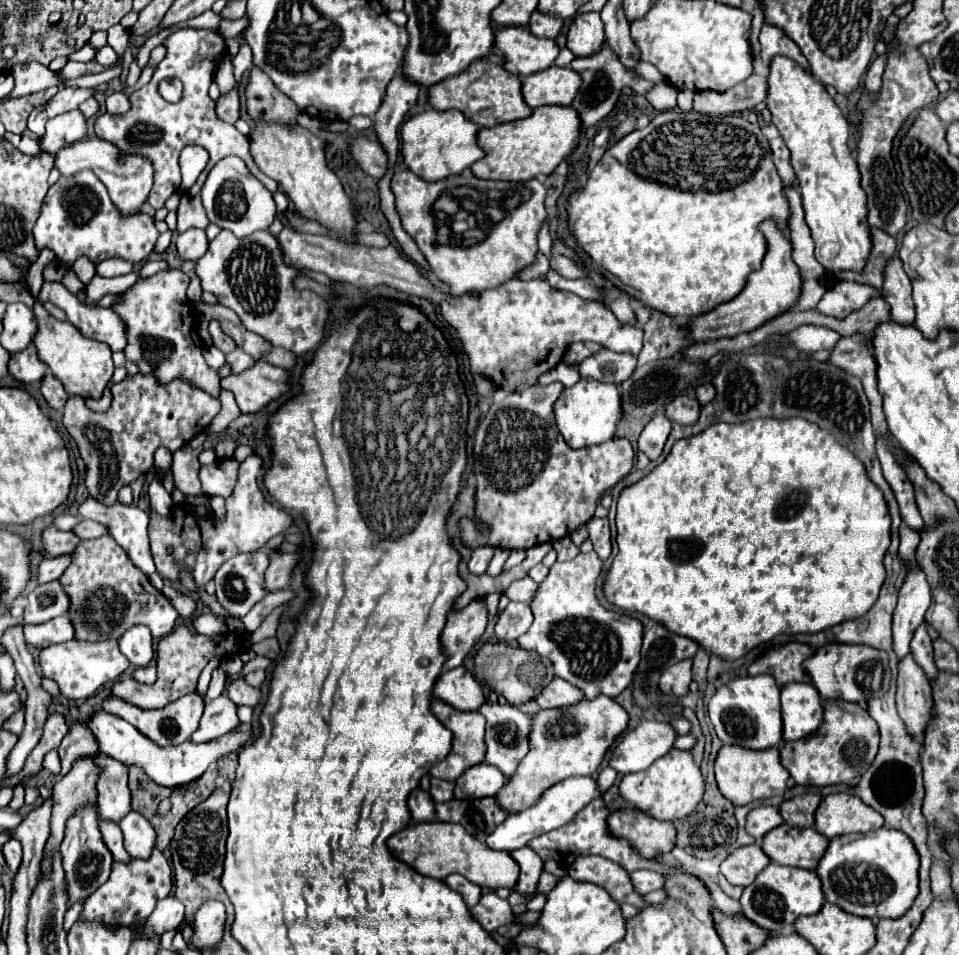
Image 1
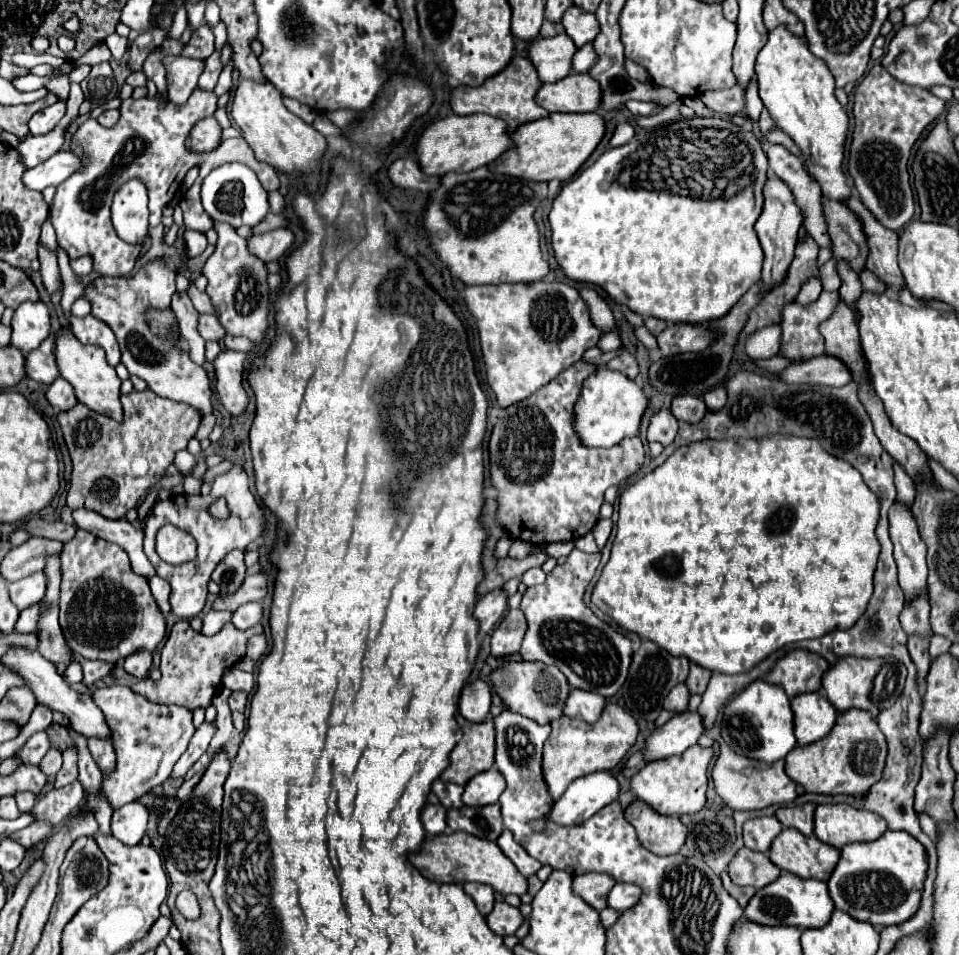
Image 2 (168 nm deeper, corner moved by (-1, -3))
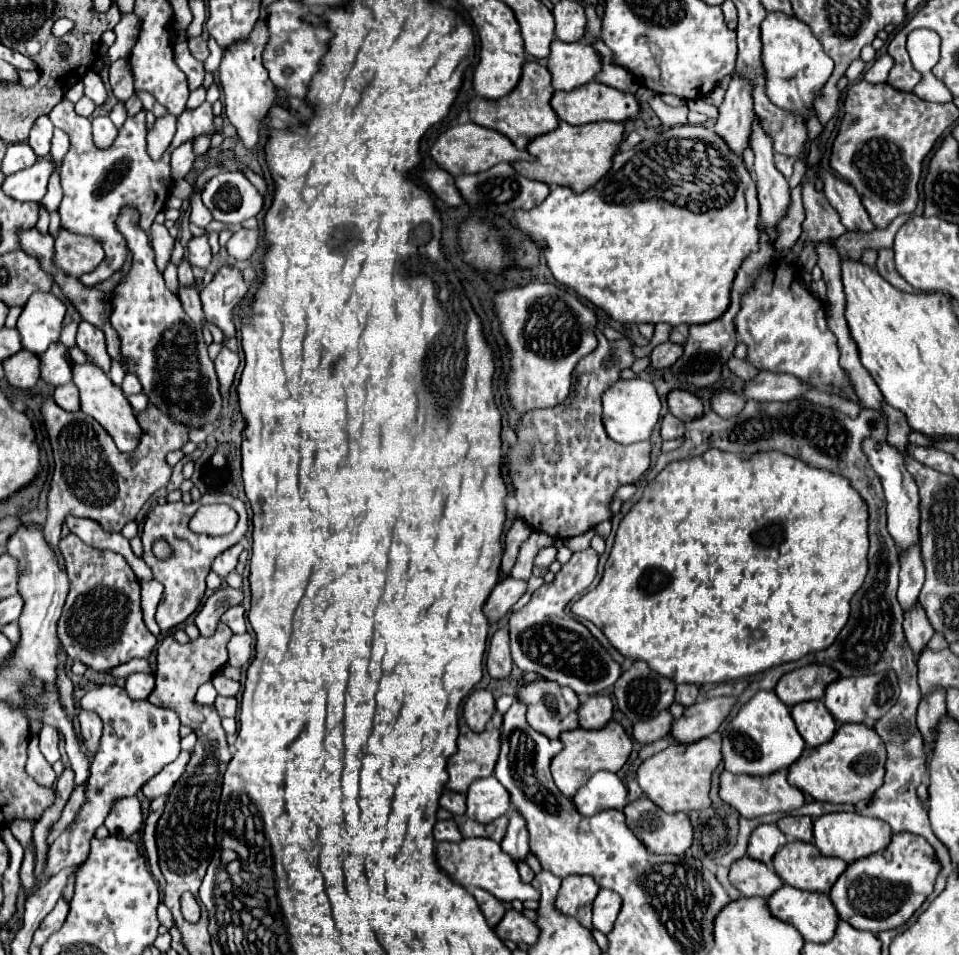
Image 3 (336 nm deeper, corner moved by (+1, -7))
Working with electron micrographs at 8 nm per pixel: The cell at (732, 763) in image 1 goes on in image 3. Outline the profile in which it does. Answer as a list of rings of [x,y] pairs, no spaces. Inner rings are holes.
[[[723,771],[721,773],[719,795],[721,795],[721,799],[725,803],[729,803],[731,807],[735,807],[741,813],[741,817],[747,817],[747,819],[769,815],[769,813],[789,813],[793,809],[799,809],[805,803],[803,791],[799,791],[793,785],[789,785],[787,771],[777,771],[775,775],[767,775],[767,777],[733,775],[729,771]]]

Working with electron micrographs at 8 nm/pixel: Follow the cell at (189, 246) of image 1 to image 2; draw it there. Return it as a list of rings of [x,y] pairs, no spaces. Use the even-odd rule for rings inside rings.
[[[185,231],[185,251],[187,251],[187,257],[195,257],[199,253],[205,251],[207,247],[207,237],[199,231]]]

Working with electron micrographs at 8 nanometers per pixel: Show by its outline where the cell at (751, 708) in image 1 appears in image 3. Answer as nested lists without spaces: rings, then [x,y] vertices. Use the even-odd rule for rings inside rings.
[[[759,691],[739,709],[735,719],[723,731],[723,765],[735,775],[763,777],[791,767],[803,753],[805,743],[799,735],[789,709],[773,691]]]

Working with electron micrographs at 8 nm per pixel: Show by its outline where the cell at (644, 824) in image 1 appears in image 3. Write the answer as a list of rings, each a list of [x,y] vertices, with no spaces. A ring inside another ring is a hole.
[[[645,795],[639,797],[637,801],[631,801],[625,805],[623,809],[625,813],[625,823],[627,827],[639,837],[639,841],[647,847],[647,851],[651,853],[671,853],[671,855],[681,855],[685,853],[691,843],[693,843],[693,827],[691,821],[687,817],[687,813],[665,813],[663,809],[659,809],[651,799],[647,799]]]

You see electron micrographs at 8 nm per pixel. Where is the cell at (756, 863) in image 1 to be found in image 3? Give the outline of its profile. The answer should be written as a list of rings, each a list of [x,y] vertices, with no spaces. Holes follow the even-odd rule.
[[[747,855],[731,865],[729,881],[743,897],[771,897],[783,885],[781,877],[773,869]]]

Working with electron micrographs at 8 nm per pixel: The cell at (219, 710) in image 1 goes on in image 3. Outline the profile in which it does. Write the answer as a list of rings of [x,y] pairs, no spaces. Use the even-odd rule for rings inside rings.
[[[181,751],[181,755],[175,759],[175,763],[169,763],[167,767],[163,767],[163,771],[159,771],[159,775],[155,775],[155,779],[151,779],[151,783],[143,785],[141,793],[149,801],[153,801],[161,795],[167,795],[173,789],[173,785],[177,783],[177,779],[181,777],[181,773],[185,771],[185,765],[189,763],[189,757],[191,757],[191,753]]]

